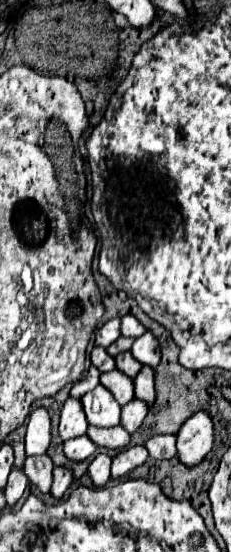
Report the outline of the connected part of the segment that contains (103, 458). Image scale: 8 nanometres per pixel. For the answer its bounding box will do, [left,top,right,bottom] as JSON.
[89,452,113,486]

